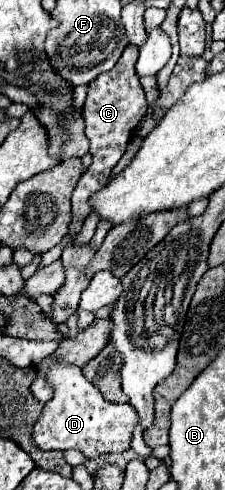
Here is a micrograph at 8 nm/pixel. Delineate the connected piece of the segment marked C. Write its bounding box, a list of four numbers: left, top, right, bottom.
[70,45,148,241]

